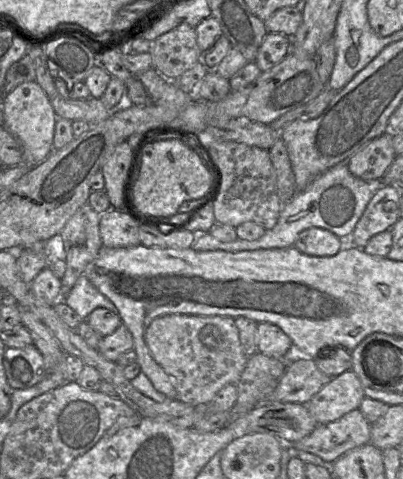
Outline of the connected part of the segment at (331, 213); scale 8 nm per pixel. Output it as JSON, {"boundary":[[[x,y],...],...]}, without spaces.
{"boundary":[[[348,161],[328,169],[317,177],[304,191],[297,192],[291,200],[283,205],[276,225],[265,230],[262,237],[247,241],[237,239],[233,242],[221,242],[210,233],[198,235],[192,248],[196,251],[240,252],[258,249],[288,248],[294,246],[300,232],[318,227],[329,230],[339,238],[350,238],[353,230],[375,194],[375,183],[369,183],[354,176],[348,168]]]}

